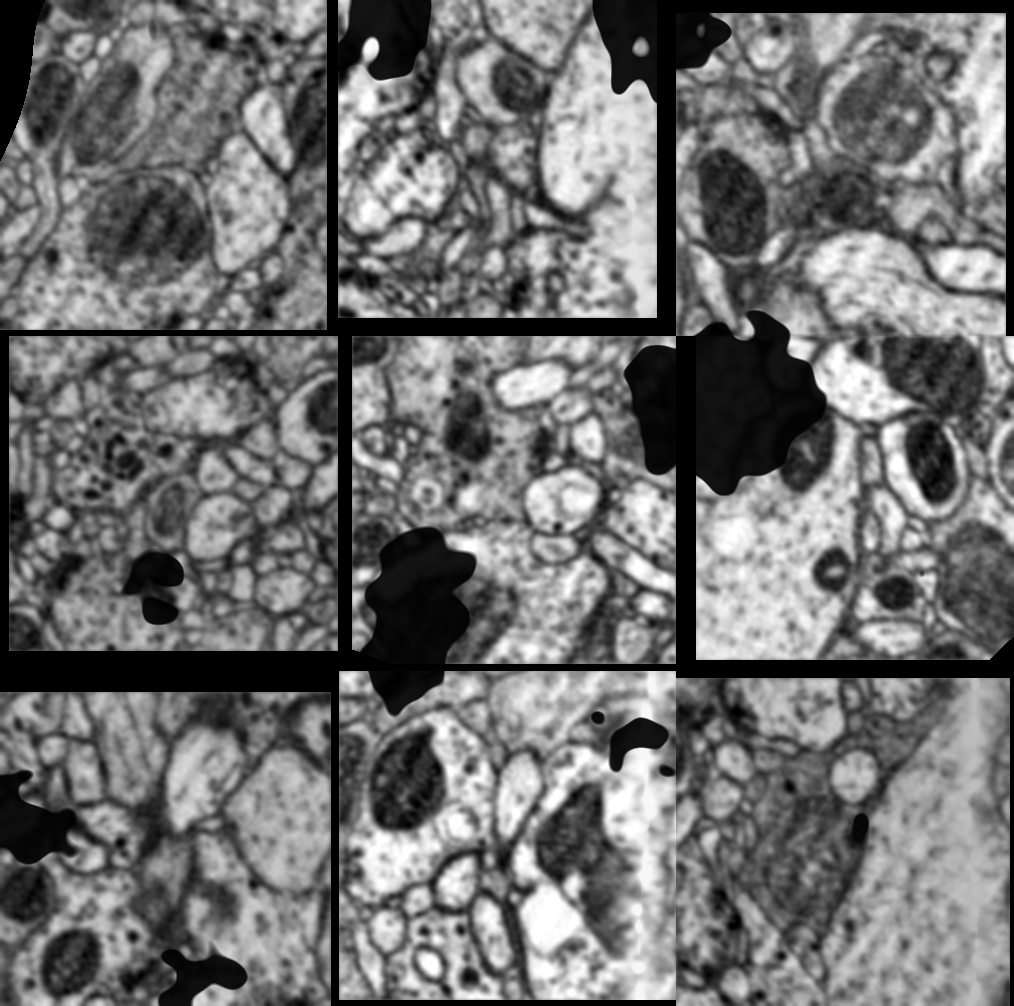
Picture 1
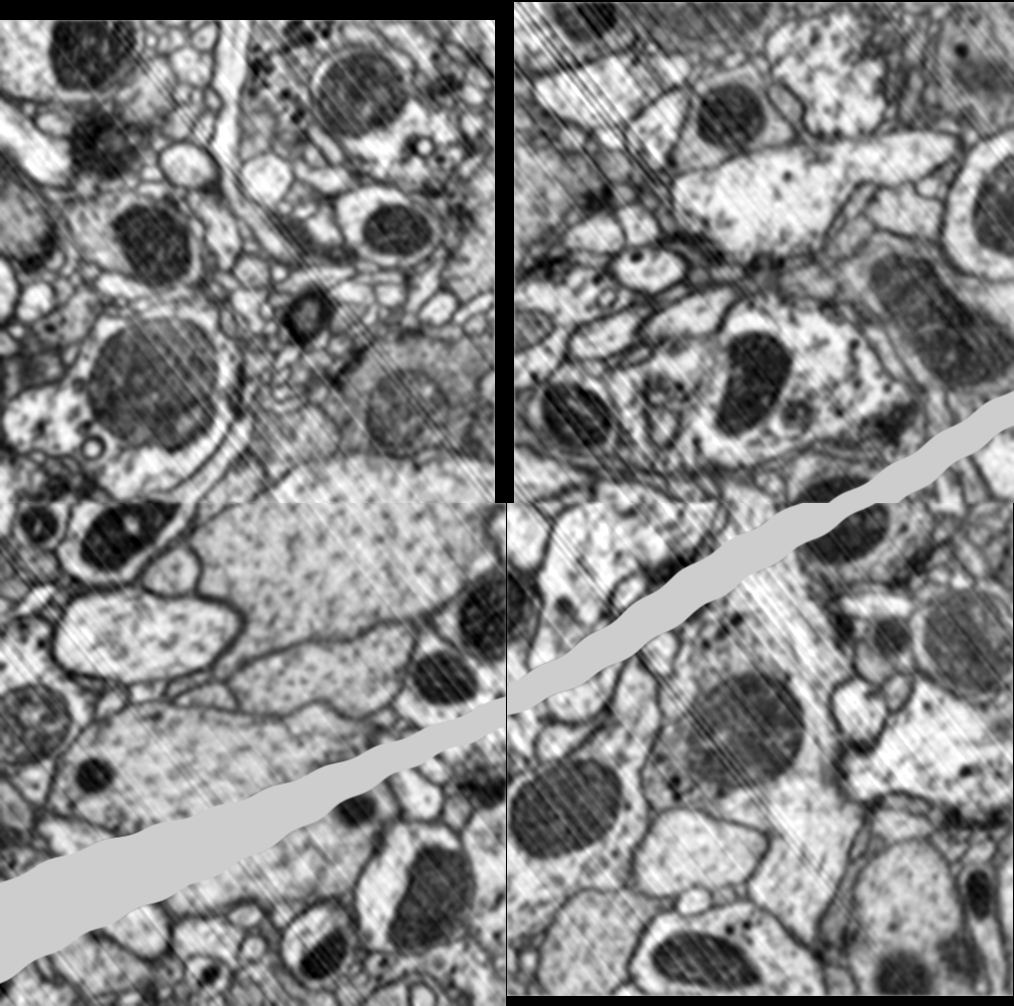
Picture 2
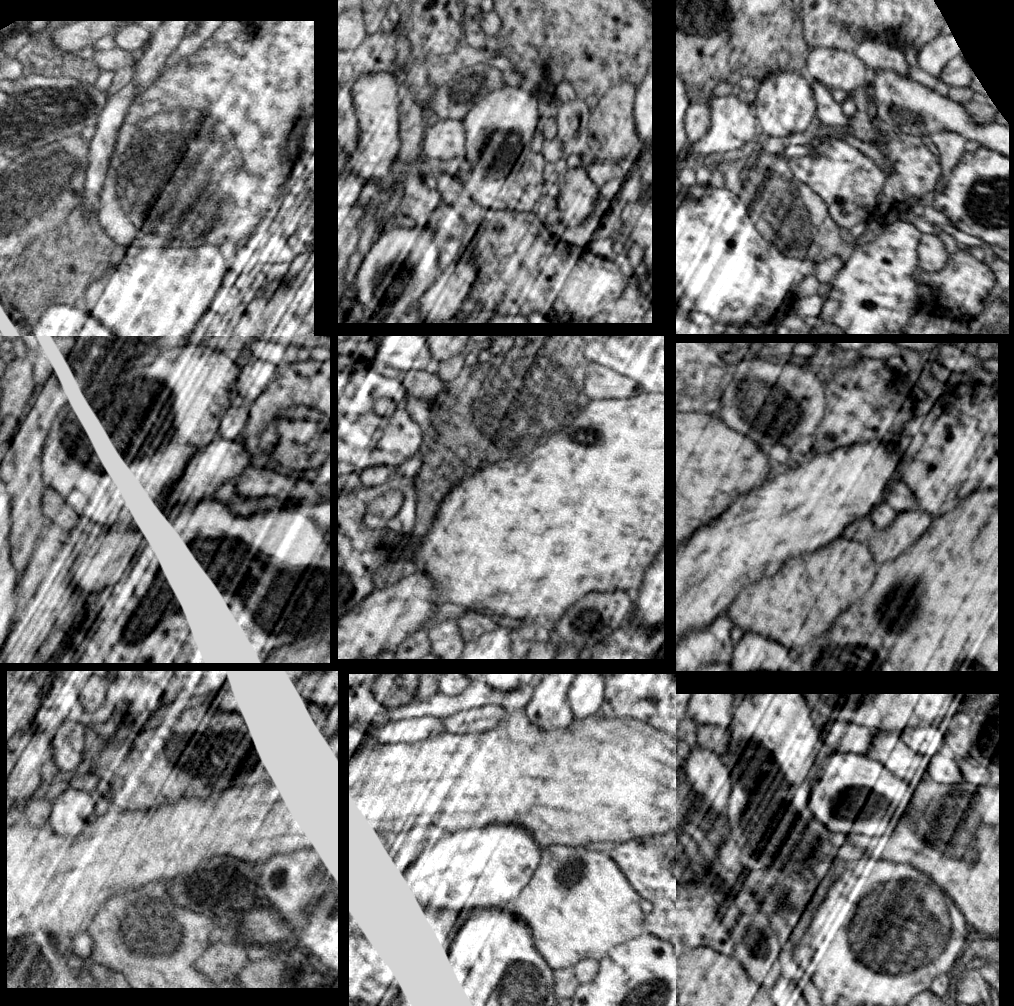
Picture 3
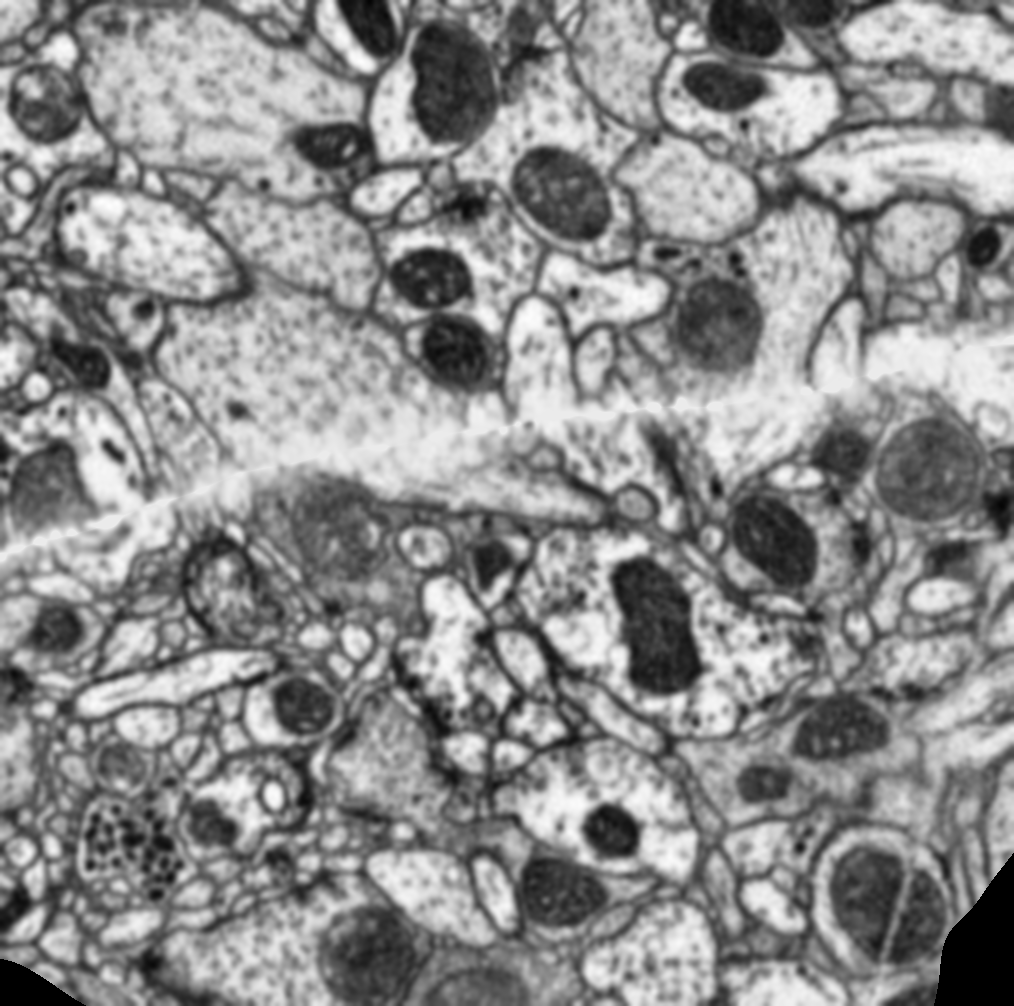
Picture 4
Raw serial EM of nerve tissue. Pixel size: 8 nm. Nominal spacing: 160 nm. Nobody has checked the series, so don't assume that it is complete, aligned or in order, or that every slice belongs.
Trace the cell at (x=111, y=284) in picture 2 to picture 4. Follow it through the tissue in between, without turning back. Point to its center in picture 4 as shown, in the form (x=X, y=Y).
(x=66, y=587)

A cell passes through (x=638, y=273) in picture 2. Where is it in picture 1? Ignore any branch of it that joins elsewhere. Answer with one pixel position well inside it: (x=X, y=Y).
(x=456, y=889)

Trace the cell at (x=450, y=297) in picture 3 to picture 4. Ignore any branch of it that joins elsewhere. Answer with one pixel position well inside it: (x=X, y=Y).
(x=178, y=682)

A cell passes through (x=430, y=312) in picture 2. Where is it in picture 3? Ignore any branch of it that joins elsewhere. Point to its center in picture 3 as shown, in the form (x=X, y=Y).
(x=407, y=348)

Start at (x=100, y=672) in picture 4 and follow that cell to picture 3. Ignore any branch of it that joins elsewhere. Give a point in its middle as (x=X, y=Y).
(x=578, y=196)

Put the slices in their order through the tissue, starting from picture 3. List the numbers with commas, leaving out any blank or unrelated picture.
3, 1, 4, 2

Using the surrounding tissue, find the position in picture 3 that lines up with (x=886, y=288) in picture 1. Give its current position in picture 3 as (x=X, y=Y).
(x=322, y=892)

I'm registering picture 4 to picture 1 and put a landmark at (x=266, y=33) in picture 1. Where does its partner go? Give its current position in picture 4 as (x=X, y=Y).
(x=585, y=981)

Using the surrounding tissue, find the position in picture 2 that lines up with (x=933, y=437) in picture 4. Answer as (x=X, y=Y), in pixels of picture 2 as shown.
(x=963, y=676)

